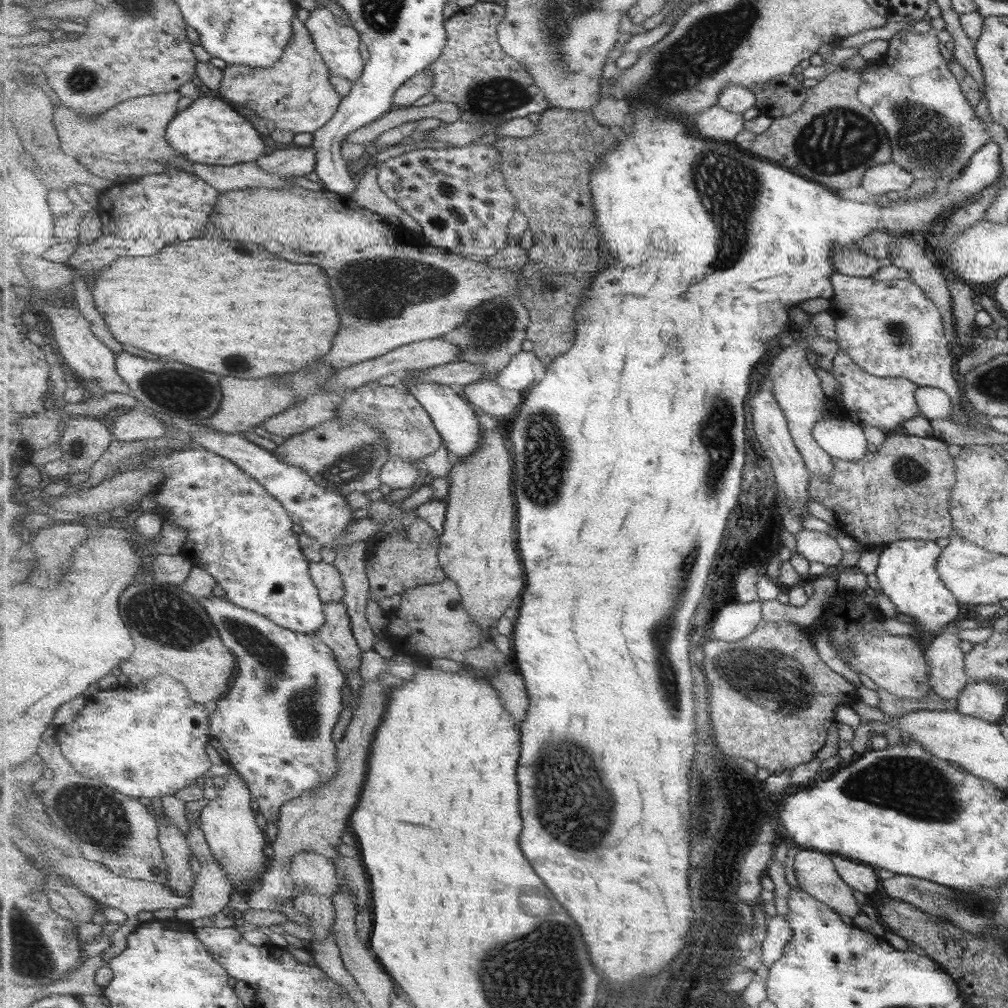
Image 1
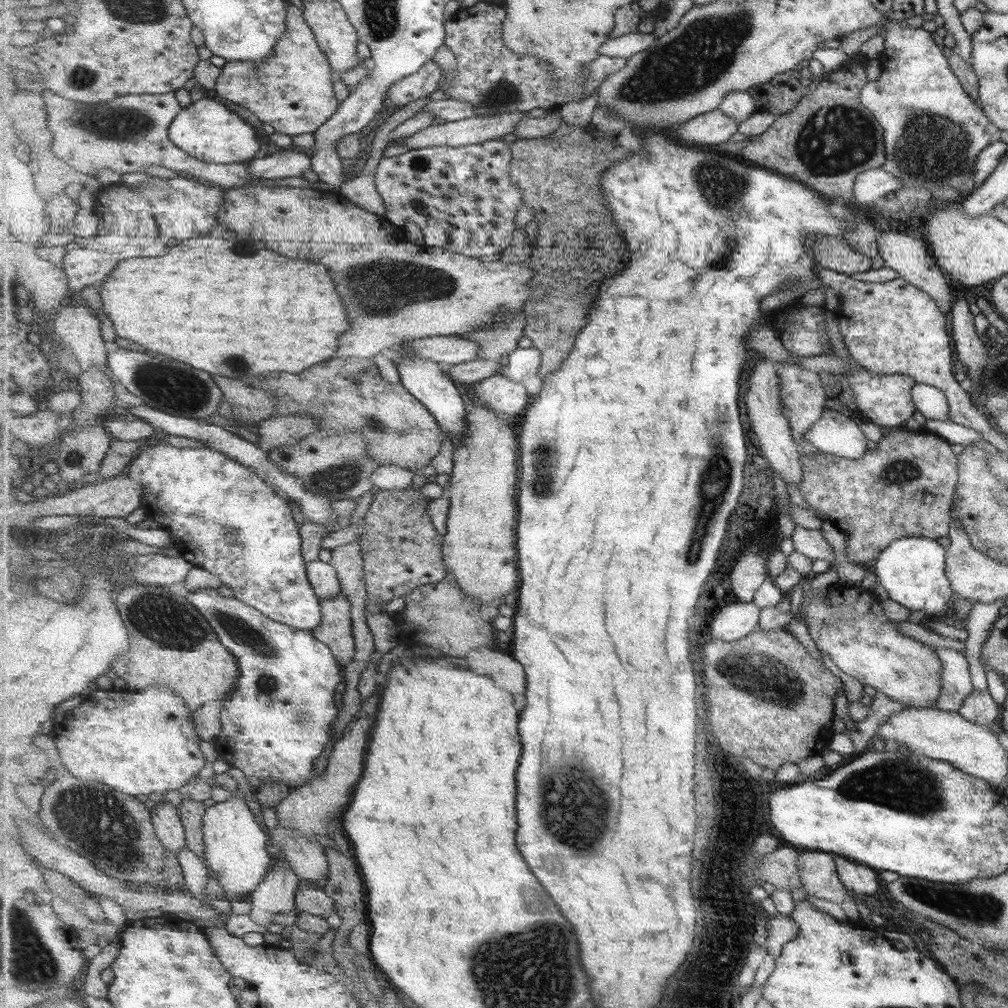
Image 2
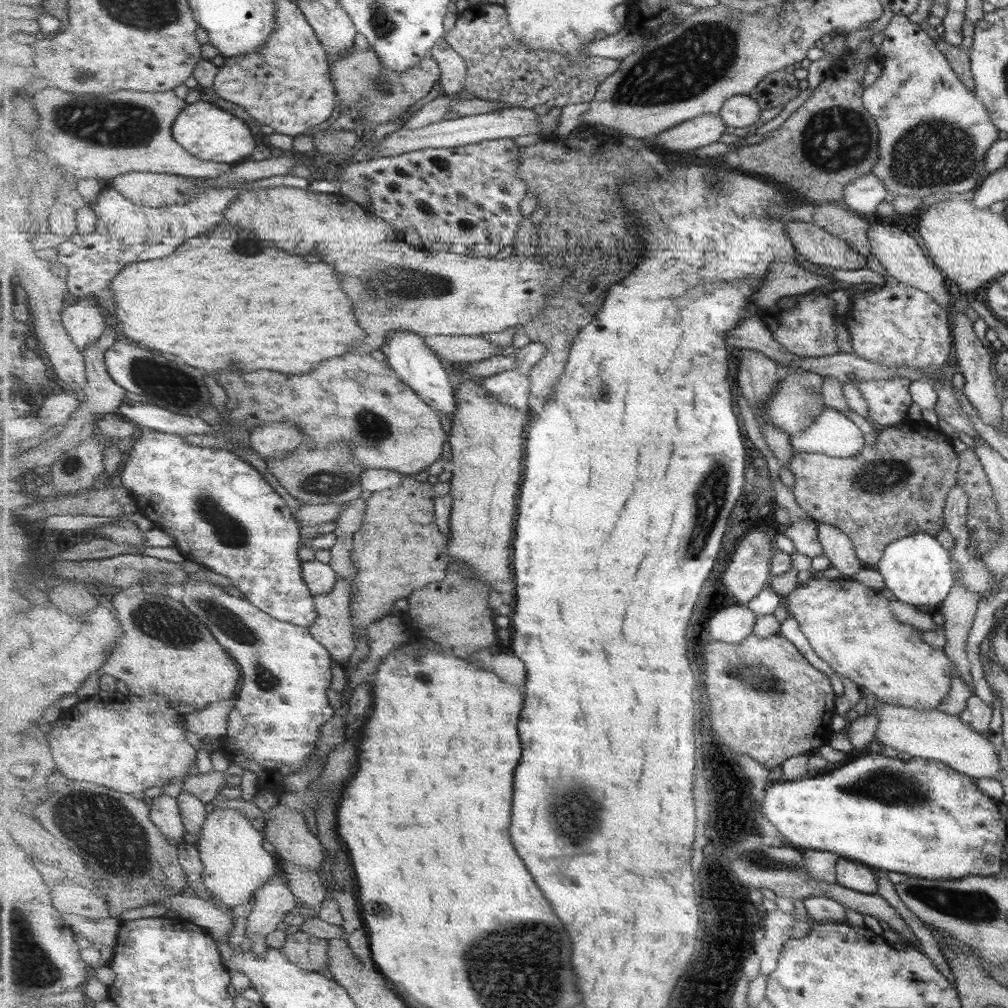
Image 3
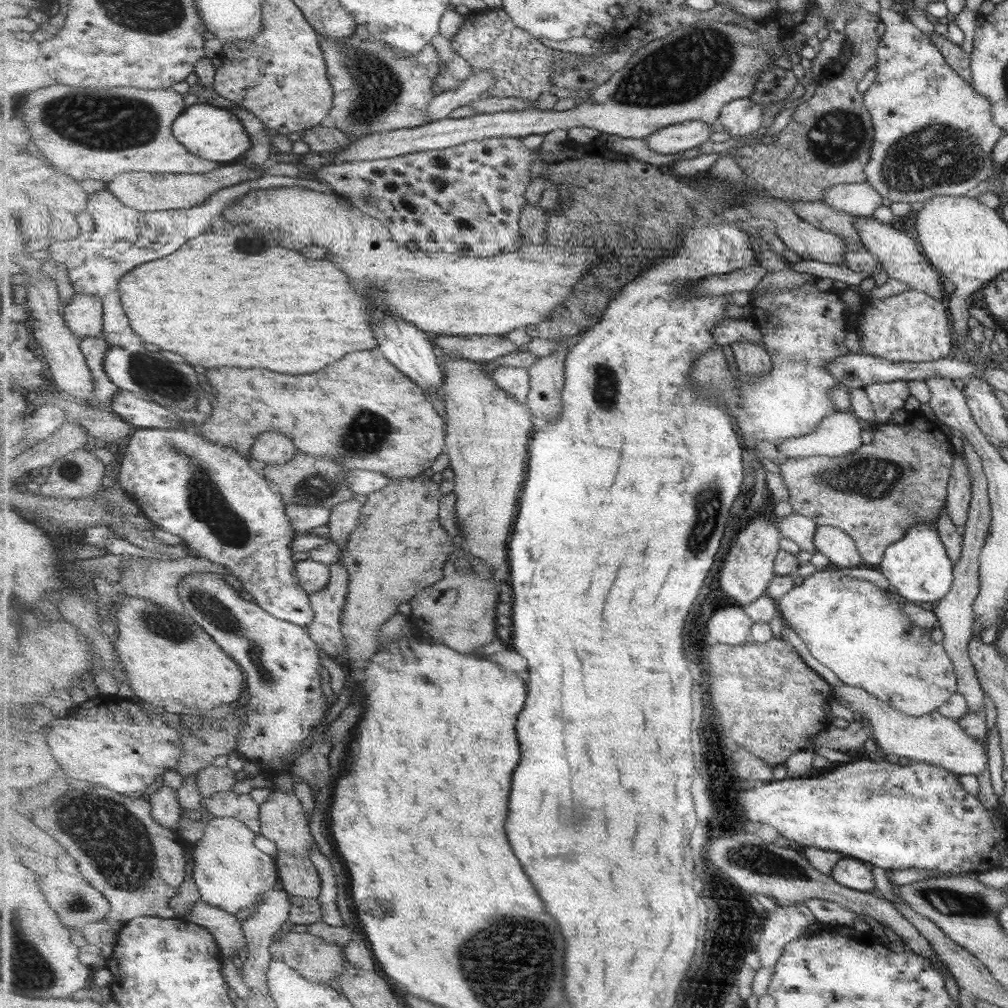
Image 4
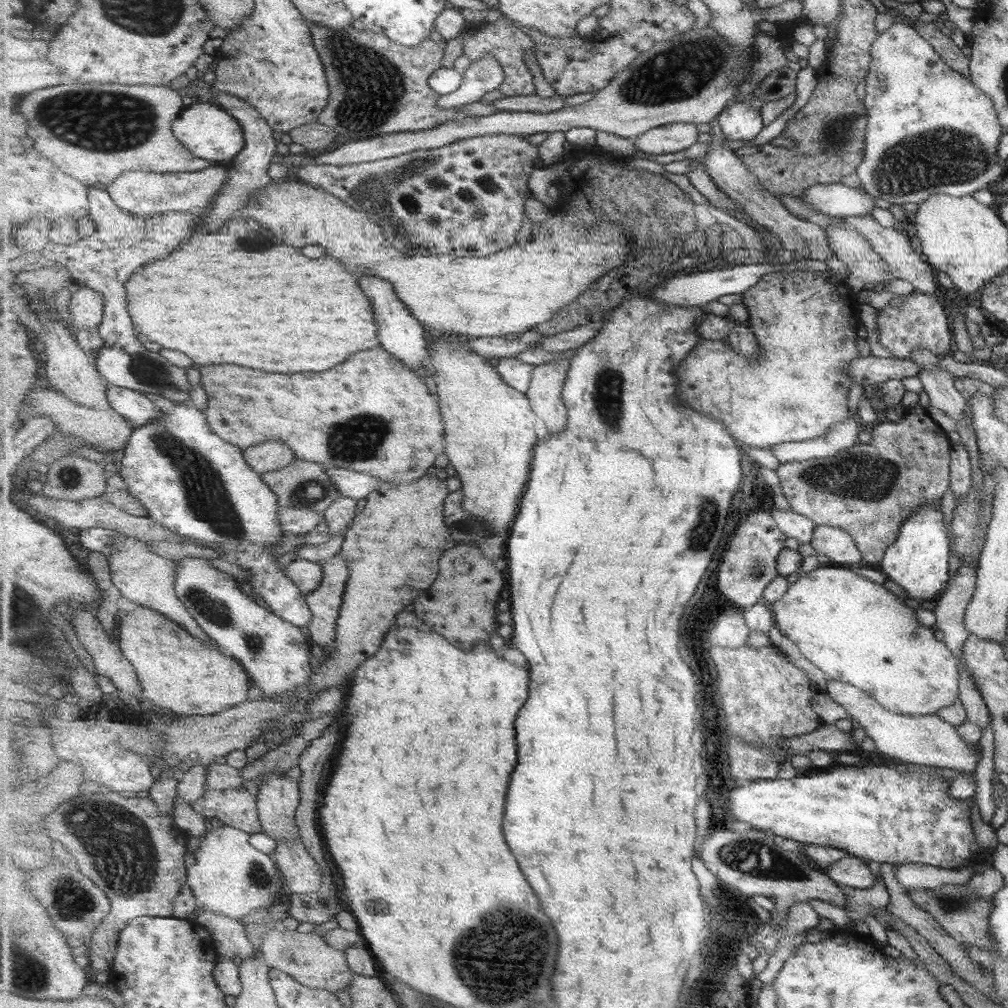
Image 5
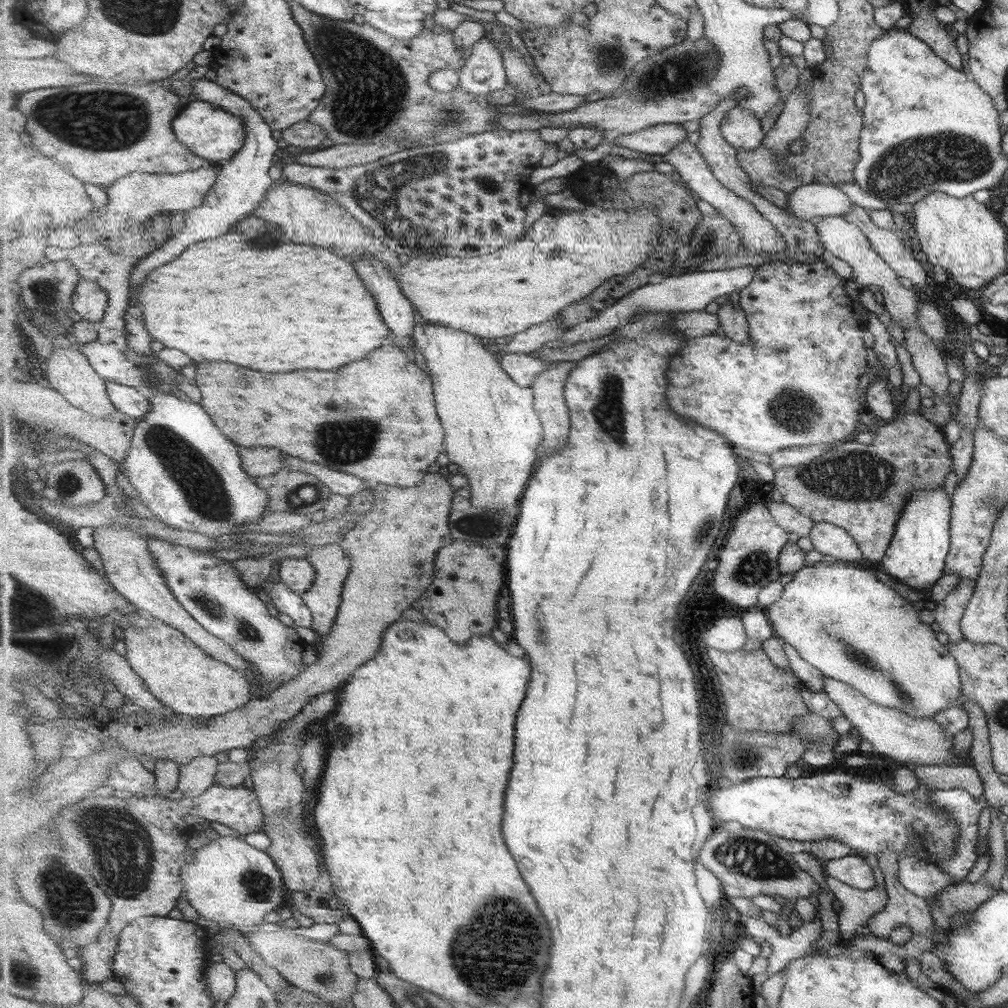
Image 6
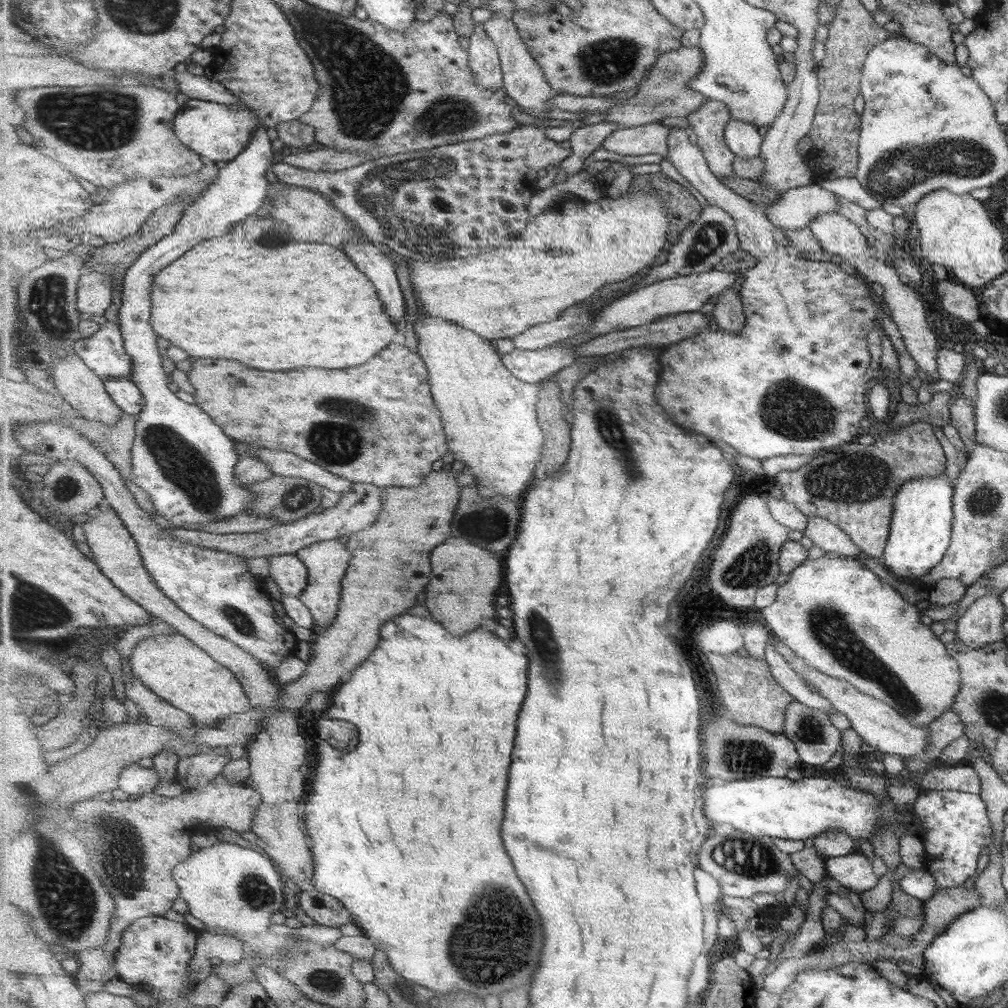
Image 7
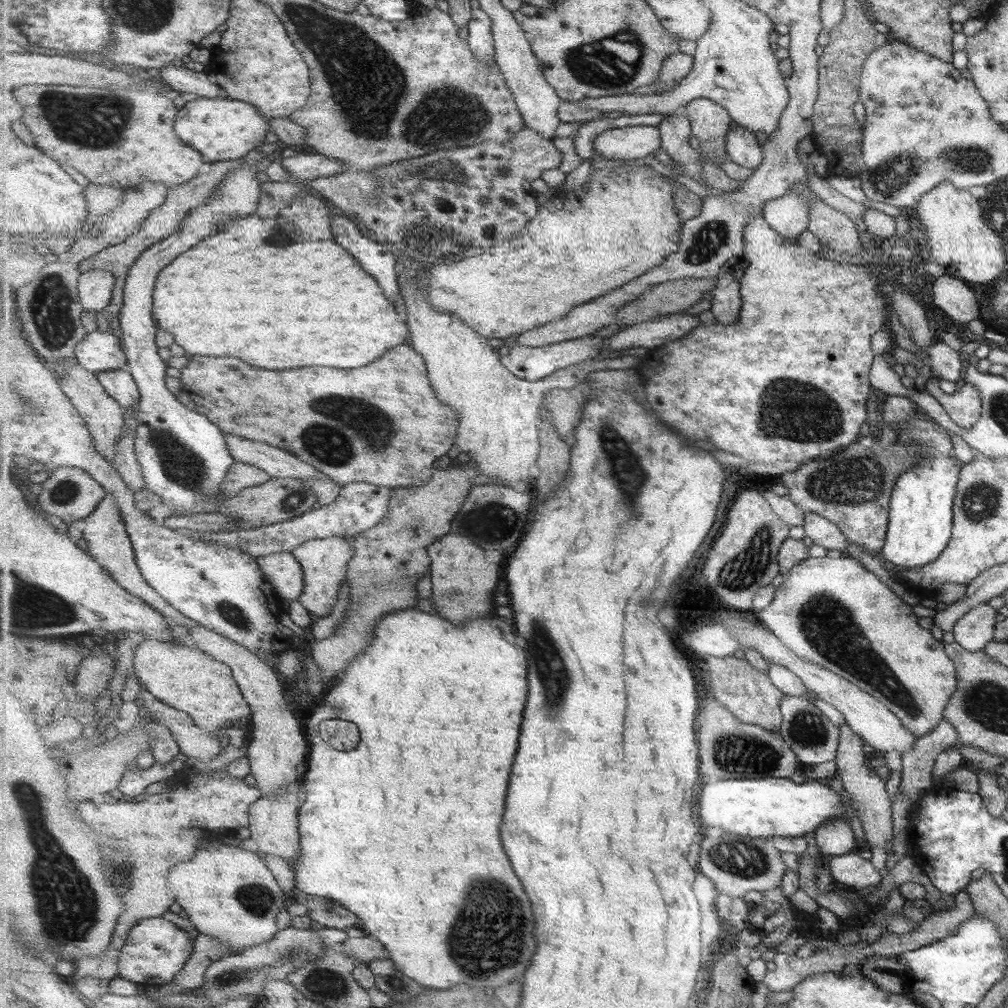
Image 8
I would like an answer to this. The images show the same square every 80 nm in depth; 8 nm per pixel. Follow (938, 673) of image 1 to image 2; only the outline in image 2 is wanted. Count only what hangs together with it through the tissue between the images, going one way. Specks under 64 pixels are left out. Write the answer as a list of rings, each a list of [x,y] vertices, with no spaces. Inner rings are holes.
[[[935,648],[934,651],[942,662],[942,680],[940,680],[942,689],[935,708],[957,712],[973,689],[968,662],[963,653],[950,648]]]

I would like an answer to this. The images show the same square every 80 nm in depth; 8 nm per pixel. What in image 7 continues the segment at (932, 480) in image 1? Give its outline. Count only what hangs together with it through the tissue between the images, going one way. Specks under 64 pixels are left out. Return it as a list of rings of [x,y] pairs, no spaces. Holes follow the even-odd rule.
[[[903,420],[899,430],[880,434],[880,438],[870,445],[863,446],[860,443],[845,443],[811,458],[795,471],[783,470],[773,478],[773,482],[782,486],[783,498],[793,503],[799,510],[805,513],[807,518],[824,518],[835,524],[849,537],[849,540],[867,556],[879,560],[884,552],[884,546],[888,540],[889,524],[893,513],[893,502],[897,490],[905,481],[911,481],[917,477],[936,477],[940,475],[945,464],[941,446],[937,444],[933,430],[923,420]]]

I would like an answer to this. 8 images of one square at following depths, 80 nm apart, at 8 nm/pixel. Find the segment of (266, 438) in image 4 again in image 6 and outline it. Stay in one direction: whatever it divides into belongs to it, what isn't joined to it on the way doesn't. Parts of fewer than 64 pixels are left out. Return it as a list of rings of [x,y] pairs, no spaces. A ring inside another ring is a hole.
[[[240,446],[240,455],[244,471],[253,478],[277,474],[284,466],[282,450],[271,446],[244,447]]]

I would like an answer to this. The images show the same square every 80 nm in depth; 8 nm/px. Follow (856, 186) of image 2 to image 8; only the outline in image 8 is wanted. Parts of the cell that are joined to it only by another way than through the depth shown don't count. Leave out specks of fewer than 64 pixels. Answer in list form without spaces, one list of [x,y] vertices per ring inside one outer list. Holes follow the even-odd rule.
[[[808,191],[810,194],[806,196],[789,192],[766,203],[763,215],[775,232],[799,242],[800,236],[806,231],[808,204],[817,197],[814,192]]]

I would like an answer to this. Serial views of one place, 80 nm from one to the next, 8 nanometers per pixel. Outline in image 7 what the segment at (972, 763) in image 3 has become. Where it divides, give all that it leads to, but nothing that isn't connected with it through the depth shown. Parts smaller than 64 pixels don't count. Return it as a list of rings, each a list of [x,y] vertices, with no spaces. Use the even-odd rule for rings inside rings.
[[[771,634],[772,642],[776,646],[776,650],[781,656],[793,667],[798,675],[805,679],[815,690],[817,694],[822,696],[829,702],[831,708],[837,712],[844,714],[850,722],[851,730],[861,738],[861,741],[867,746],[879,750],[884,754],[894,754],[901,758],[902,761],[915,757],[920,757],[925,754],[925,749],[929,744],[929,728],[915,727],[909,723],[907,719],[892,707],[887,706],[884,702],[871,698],[869,695],[858,691],[852,683],[840,678],[833,678],[829,675],[824,675],[821,671],[815,670],[812,666],[808,666],[804,658],[798,657],[784,642],[781,642],[777,637]]]

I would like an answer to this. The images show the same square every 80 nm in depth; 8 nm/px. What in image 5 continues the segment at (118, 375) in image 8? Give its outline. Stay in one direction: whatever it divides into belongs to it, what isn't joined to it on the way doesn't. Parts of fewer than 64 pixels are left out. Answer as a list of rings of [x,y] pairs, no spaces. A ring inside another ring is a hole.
[[[109,383],[107,396],[112,408],[125,415],[136,427],[156,421],[157,417],[165,413],[153,404],[153,399],[131,388],[121,388]]]

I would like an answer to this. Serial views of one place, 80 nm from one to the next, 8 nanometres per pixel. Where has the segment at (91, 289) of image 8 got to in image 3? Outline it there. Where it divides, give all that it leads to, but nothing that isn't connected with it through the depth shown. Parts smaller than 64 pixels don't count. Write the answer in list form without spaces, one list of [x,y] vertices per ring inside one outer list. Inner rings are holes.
[[[87,297],[69,301],[61,316],[63,328],[69,331],[81,352],[96,343],[105,332],[106,320],[101,316],[99,304]]]

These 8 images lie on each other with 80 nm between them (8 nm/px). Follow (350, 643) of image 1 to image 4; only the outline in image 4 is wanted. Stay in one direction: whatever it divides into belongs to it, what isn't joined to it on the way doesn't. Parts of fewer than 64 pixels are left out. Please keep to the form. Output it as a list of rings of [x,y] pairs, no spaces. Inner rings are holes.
[[[343,562],[331,563],[328,567],[331,571],[329,584],[321,592],[310,595],[315,618],[306,629],[319,648],[336,658],[337,654],[346,653],[342,616],[348,601],[350,572]]]

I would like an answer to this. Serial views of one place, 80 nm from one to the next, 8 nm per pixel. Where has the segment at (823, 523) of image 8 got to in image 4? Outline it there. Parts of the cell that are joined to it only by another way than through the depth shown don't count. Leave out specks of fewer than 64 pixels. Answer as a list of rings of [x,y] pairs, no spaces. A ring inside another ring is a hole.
[[[816,525],[813,538],[816,552],[828,558],[837,570],[862,566],[862,558],[855,548],[853,540],[833,526]]]

